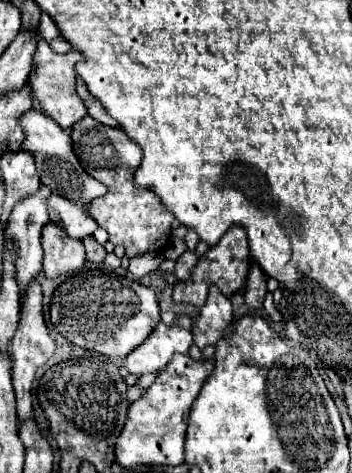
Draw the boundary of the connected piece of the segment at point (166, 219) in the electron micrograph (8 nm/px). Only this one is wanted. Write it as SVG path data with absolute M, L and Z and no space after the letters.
M85 116L73 126L71 140L73 150L87 174L91 174L109 188L103 198L93 200L89 206L91 218L95 218L95 222L109 232L109 242L113 242L115 246L121 244L129 258L147 254L151 250L163 250L169 244L171 222L175 218L171 216L171 212L165 210L165 206L151 190L133 184L133 174L143 158L141 148L123 130L107 128L95 122L91 116Z

